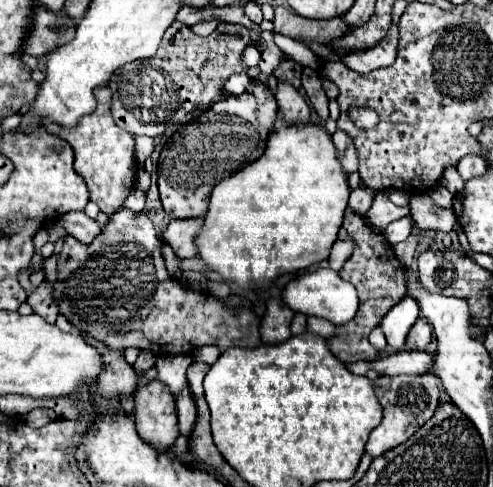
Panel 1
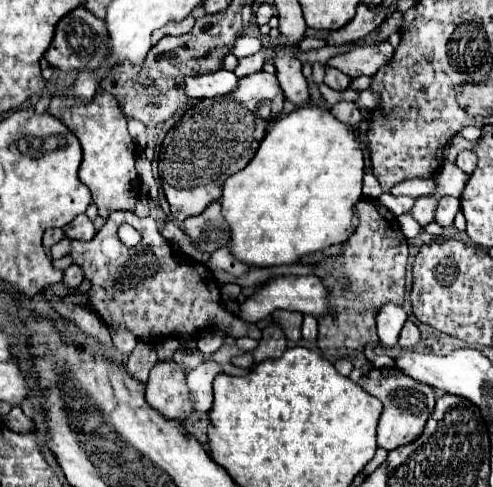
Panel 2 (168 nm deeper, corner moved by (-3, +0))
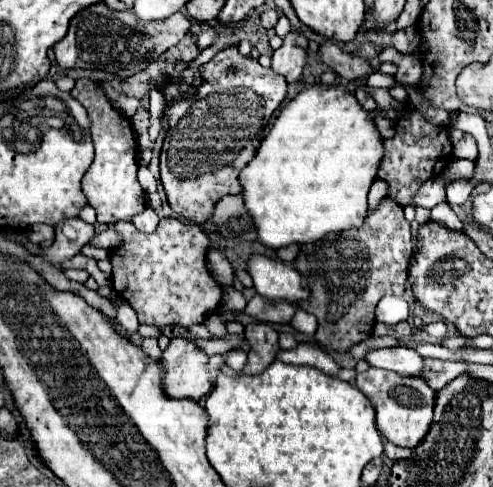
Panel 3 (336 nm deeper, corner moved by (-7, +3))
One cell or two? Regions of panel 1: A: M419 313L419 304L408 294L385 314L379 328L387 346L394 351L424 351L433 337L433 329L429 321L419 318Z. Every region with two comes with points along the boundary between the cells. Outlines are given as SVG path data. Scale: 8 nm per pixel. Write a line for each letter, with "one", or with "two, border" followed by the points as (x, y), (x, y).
A: two, border (419, 318), (405, 335), (405, 348)

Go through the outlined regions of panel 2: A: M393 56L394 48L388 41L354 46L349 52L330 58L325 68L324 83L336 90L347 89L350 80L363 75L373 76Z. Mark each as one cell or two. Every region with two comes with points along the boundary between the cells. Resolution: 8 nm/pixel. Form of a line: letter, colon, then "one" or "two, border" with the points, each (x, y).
A: two, border (327, 65), (339, 69), (351, 79)

